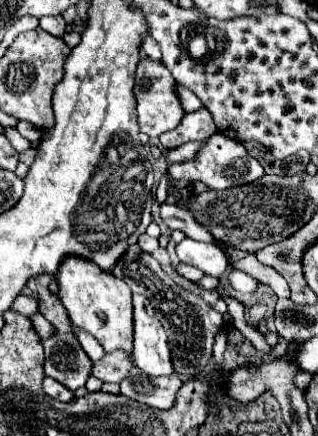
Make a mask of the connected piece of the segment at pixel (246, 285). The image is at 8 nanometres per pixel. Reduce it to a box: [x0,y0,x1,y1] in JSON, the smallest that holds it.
[229,270,257,294]

